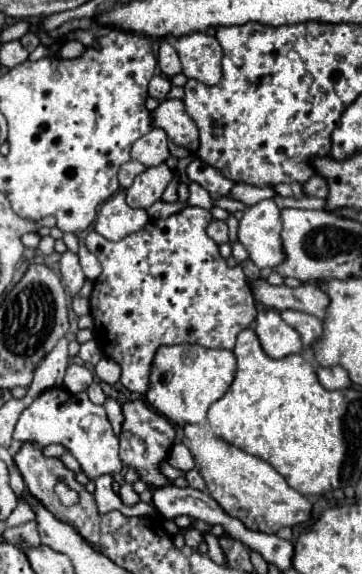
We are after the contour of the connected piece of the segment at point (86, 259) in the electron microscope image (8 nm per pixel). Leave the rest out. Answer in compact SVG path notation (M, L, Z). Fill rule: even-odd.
M79 241L79 261L81 261L81 267L83 267L83 273L85 273L85 277L89 279L89 281L95 281L97 277L99 277L99 273L101 273L101 263L99 263L99 259L93 255L93 253L89 253L87 251L87 247L85 247L85 241Z

